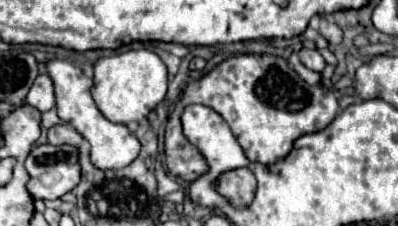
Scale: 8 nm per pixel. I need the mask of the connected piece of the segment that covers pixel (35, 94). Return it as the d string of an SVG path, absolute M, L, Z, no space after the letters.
M38 75L28 97L26 103L36 107L38 111L48 111L54 107L54 87L52 87L52 79L48 75Z

